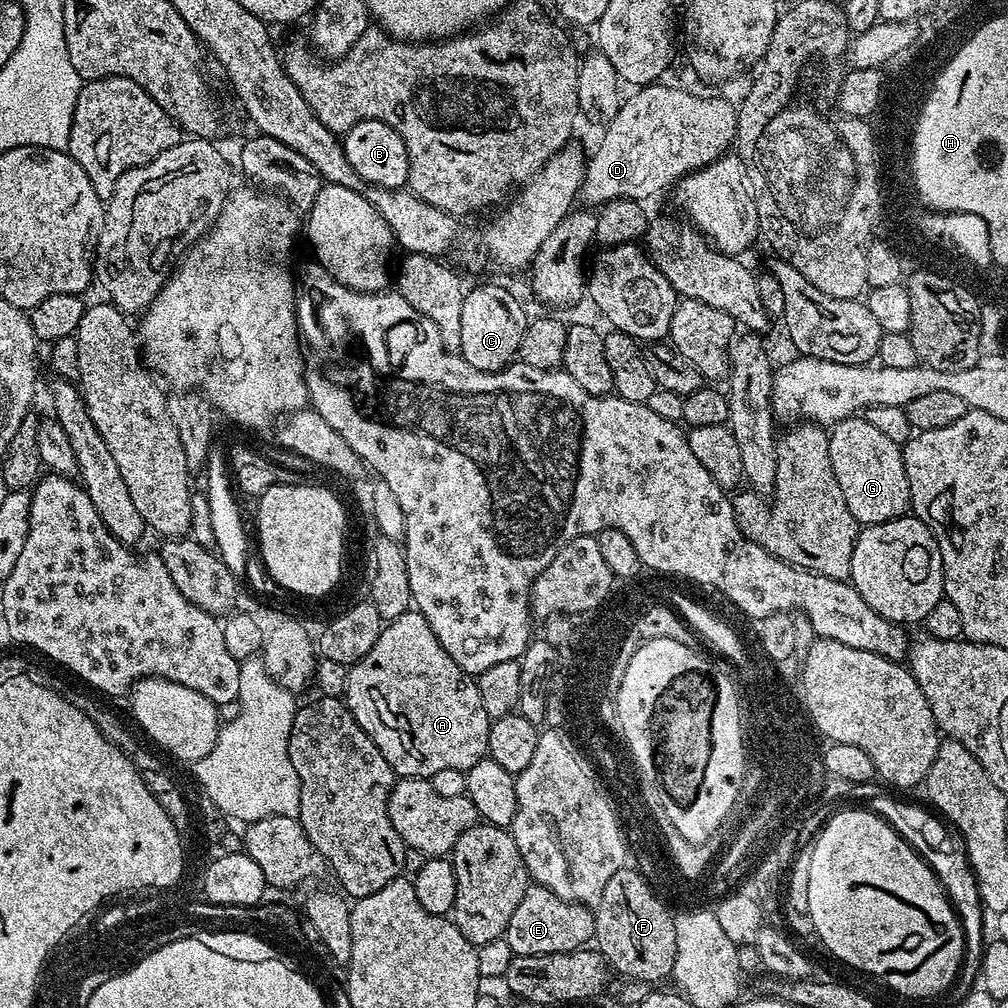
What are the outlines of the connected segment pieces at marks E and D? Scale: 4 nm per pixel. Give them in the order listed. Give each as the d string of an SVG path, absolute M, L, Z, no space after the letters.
M529 883L522 902L514 909L510 917L510 926L506 926L503 940L510 946L513 956L530 954L562 954L579 952L584 944L596 935L596 917L591 907L575 904L573 900L564 900L547 883Z
M655 82L650 85L639 87L629 99L628 97L621 103L618 110L618 114L614 116L612 120L604 129L603 136L600 140L600 144L597 146L593 156L587 159L585 163L585 170L583 176L583 182L580 184L579 199L585 201L588 206L603 206L612 200L638 200L641 202L647 201L646 198L650 198L662 190L667 190L673 187L680 181L681 178L695 172L706 165L716 161L719 157L726 154L731 146L735 143L736 128L737 128L737 115L738 110L734 104L730 104L728 101L722 98L702 98L696 96L682 88L676 86L666 86L664 82Z

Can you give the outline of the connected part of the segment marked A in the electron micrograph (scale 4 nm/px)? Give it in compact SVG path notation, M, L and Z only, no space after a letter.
M415 610L381 627L370 654L349 667L342 699L397 777L430 778L438 770L467 772L488 755L490 721L475 679L442 650L430 622Z

